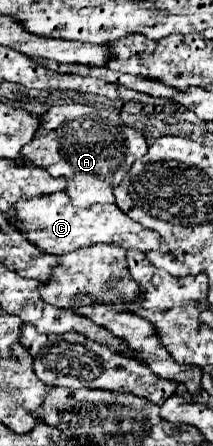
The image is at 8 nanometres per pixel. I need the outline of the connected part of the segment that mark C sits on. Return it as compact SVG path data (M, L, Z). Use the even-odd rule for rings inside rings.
M65 192L39 196L39 198L23 198L17 204L17 228L43 252L49 254L67 254L77 248L87 248L93 244L117 244L123 248L137 248L141 252L155 250L161 244L161 236L157 232L137 224L133 218L125 216L117 208L117 204L93 204L89 208L75 208L65 196Z

